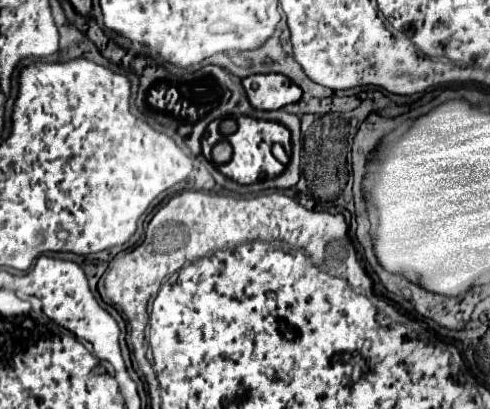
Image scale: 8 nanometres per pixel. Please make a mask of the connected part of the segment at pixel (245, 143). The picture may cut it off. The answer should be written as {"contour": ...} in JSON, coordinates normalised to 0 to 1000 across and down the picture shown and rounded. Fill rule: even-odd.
{"contour":[[[500,281],[484,286],[484,301],[488,301],[488,315],[467,335],[467,350],[476,355],[476,384],[471,384],[467,399],[447,403],[447,418],[459,433],[467,433],[467,438],[476,438],[492,452],[512,452],[529,438],[553,438],[553,433],[573,428],[582,418],[582,403],[573,403],[557,384],[553,364],[557,364],[561,350],[569,350],[569,355],[582,359],[586,374],[594,374],[594,325],[590,325],[590,315],[573,301],[561,301],[561,296],[529,296],[529,291],[500,286]]]}

